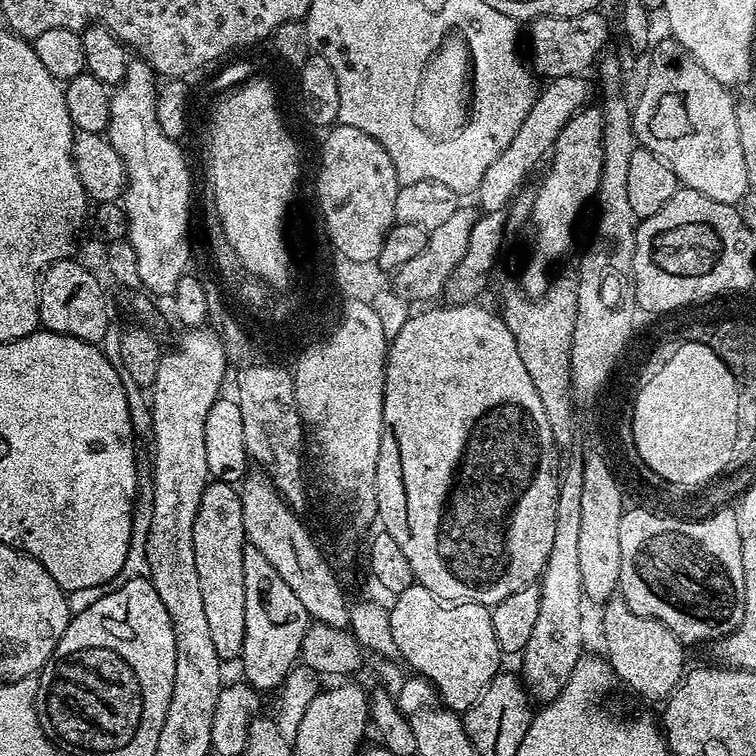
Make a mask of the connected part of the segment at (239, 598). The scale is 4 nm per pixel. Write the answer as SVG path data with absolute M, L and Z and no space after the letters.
M212 480L198 502L198 514L194 518L194 566L198 569L198 583L202 589L206 619L221 661L235 661L242 650L242 638L246 636L246 578L242 574L242 554L246 547L242 502L239 491L221 480Z

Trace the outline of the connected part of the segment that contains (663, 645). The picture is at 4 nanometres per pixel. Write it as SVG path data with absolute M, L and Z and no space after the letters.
M613 598L603 605L604 613L600 616L600 628L604 631L604 652L608 665L612 668L613 677L620 680L628 688L633 688L640 696L645 696L648 700L667 701L672 691L680 685L684 679L686 663L684 664L685 645L662 622L658 622L649 616L639 616L626 606L626 602L619 598Z

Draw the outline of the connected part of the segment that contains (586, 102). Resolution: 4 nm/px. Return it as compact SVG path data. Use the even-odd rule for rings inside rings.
M584 74L554 78L545 83L545 88L543 85L539 89L534 106L530 106L530 114L526 114L522 126L518 126L518 134L514 134L510 146L506 146L506 150L502 150L502 154L498 154L494 162L490 162L486 174L482 174L482 182L476 187L474 196L475 199L480 199L479 207L484 212L499 212L507 209L521 191L528 175L535 170L536 163L540 159L543 161L551 153L558 134L562 134L562 126L570 122L575 112L580 112L593 103L594 84L593 81L591 84L588 78Z

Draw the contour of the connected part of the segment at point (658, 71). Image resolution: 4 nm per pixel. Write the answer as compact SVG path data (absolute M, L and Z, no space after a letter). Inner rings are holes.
M667 43L653 54L652 65L644 76L644 89L641 90L640 97L634 100L632 125L639 147L648 148L655 156L665 160L683 187L698 190L698 194L706 194L706 198L714 198L714 202L739 205L750 185L746 178L742 145L738 139L737 101L732 100L728 93L731 91L725 84L702 70L697 60L693 60L675 43Z

